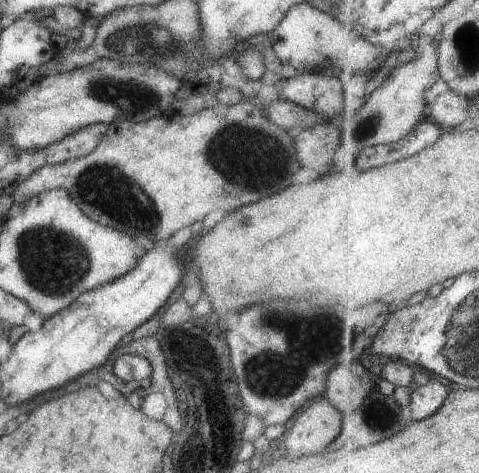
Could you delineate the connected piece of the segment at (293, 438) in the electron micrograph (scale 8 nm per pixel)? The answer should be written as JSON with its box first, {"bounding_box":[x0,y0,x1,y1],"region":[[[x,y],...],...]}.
{"bounding_box":[282,397,343,457],"region":[[[325,397],[314,400],[295,417],[282,441],[284,452],[298,457],[326,451],[343,429],[343,414]]]}

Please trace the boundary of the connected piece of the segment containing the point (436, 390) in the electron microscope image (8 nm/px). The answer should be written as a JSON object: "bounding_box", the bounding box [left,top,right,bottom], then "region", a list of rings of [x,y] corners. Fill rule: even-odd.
{"bounding_box":[410,379,452,421],"region":[[[431,379],[424,386],[418,387],[414,391],[413,401],[410,406],[412,420],[420,421],[432,416],[432,414],[436,414],[446,404],[451,391],[452,388],[436,379]]]}

